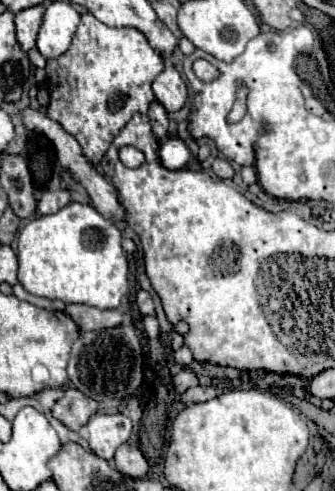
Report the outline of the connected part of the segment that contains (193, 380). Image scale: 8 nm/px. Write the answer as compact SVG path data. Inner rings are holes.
M182 369L176 377L174 377L174 389L176 389L176 393L184 393L188 387L194 387L194 385L198 385L198 377L192 373L192 371L188 371L188 369Z

